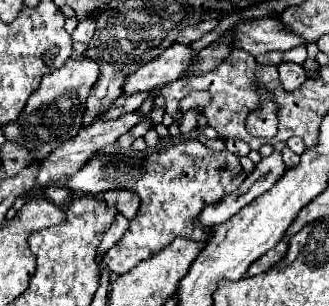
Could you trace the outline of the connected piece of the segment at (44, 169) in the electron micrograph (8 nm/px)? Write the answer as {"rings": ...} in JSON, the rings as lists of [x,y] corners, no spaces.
{"rings":[[[154,106],[148,116],[142,116],[138,112],[128,112],[128,114],[120,116],[120,118],[116,118],[116,120],[96,120],[90,128],[80,128],[80,132],[78,132],[78,136],[74,136],[74,140],[68,140],[66,144],[62,144],[62,148],[54,150],[42,164],[38,164],[38,180],[36,182],[40,186],[48,186],[48,184],[54,184],[54,182],[58,182],[62,178],[68,178],[68,176],[76,174],[94,154],[98,154],[108,144],[114,144],[122,134],[130,132],[136,124],[140,124],[142,120],[148,118],[148,122],[154,128],[154,126],[158,126],[162,122],[162,116],[164,116],[164,108]]]}

